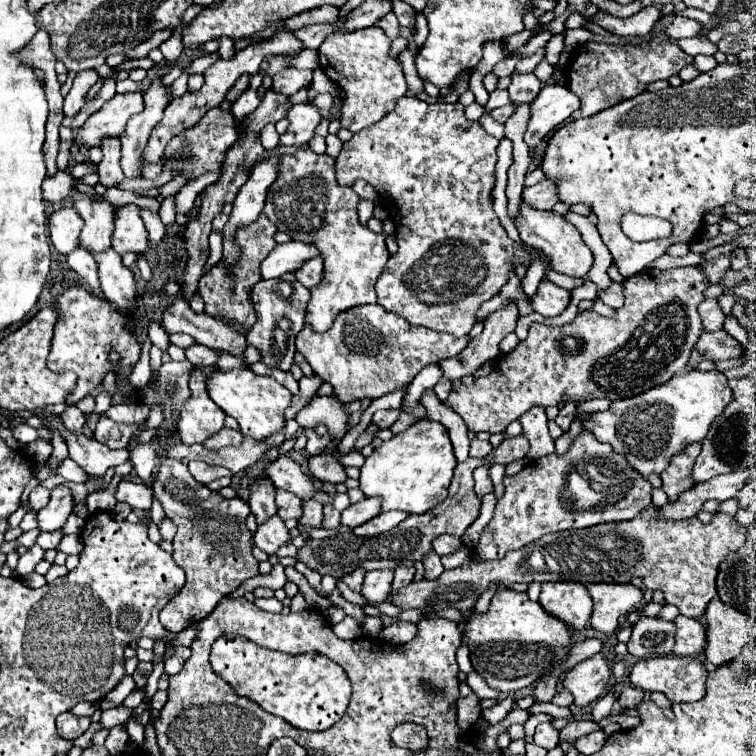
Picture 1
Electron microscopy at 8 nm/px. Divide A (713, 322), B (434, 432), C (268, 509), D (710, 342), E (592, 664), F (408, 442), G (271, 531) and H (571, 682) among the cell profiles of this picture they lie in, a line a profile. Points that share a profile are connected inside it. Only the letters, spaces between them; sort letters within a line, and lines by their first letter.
A
B F
C
D
E H
G

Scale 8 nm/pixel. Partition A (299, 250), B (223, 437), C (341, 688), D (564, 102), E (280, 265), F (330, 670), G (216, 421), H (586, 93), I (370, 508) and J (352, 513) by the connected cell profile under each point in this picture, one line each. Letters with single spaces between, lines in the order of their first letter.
A E
B
C F
D
G
H
I J

